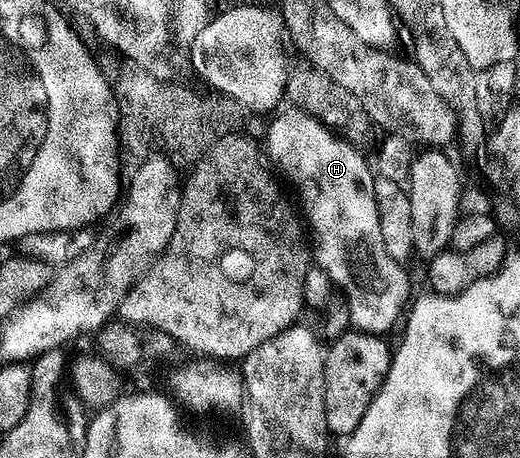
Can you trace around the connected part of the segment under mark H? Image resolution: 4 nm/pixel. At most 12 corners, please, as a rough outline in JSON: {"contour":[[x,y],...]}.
{"contour":[[300,107],[264,153],[337,269],[350,327],[388,335],[410,301],[374,171]]}

